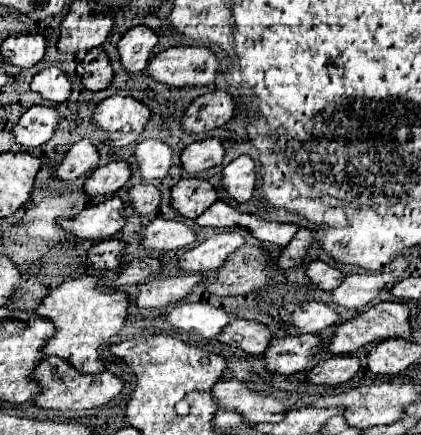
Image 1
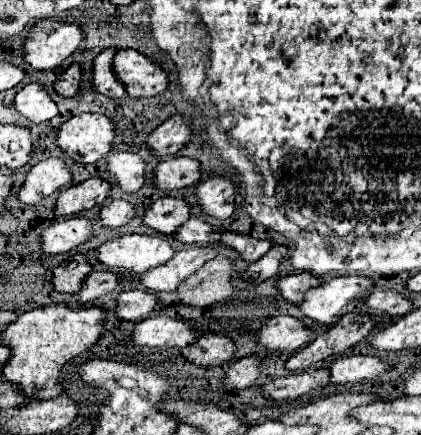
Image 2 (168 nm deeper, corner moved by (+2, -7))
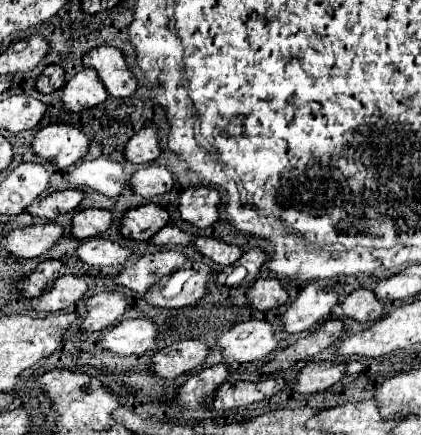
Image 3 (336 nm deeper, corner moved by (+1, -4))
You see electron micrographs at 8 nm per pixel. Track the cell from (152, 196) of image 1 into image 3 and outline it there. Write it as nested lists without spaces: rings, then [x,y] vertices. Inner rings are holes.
[[[87,208],[75,214],[73,218],[73,228],[71,234],[73,238],[91,238],[91,236],[99,236],[103,234],[111,224],[113,224],[115,214],[111,210],[105,208]]]

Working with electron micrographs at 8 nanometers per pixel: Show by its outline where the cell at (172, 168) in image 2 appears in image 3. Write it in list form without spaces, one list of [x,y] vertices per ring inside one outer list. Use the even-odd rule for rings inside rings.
[[[147,166],[133,174],[131,188],[135,194],[143,198],[153,198],[169,192],[175,186],[173,172],[165,166]]]

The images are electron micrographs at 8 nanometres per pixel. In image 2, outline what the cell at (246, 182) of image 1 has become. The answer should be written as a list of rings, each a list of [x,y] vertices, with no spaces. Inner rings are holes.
[[[210,177],[196,185],[196,199],[204,213],[214,219],[228,219],[234,213],[236,185],[224,177]]]

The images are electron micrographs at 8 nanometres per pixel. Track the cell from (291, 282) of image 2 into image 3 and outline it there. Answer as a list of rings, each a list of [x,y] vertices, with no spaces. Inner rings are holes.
[[[259,278],[247,290],[247,298],[249,298],[249,304],[253,308],[257,308],[257,310],[277,308],[277,306],[283,306],[283,304],[287,304],[291,300],[289,290],[277,278]]]

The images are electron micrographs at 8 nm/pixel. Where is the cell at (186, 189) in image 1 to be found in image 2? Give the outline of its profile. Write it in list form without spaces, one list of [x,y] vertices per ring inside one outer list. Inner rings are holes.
[[[160,197],[144,213],[144,225],[154,229],[156,233],[170,235],[176,231],[176,227],[186,223],[188,217],[190,217],[190,207],[184,199]]]

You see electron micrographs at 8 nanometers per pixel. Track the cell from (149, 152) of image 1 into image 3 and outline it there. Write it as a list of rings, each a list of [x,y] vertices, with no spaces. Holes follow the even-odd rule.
[[[99,156],[97,160],[85,160],[77,164],[65,180],[73,188],[87,188],[105,196],[119,196],[127,186],[127,174],[119,160]]]

